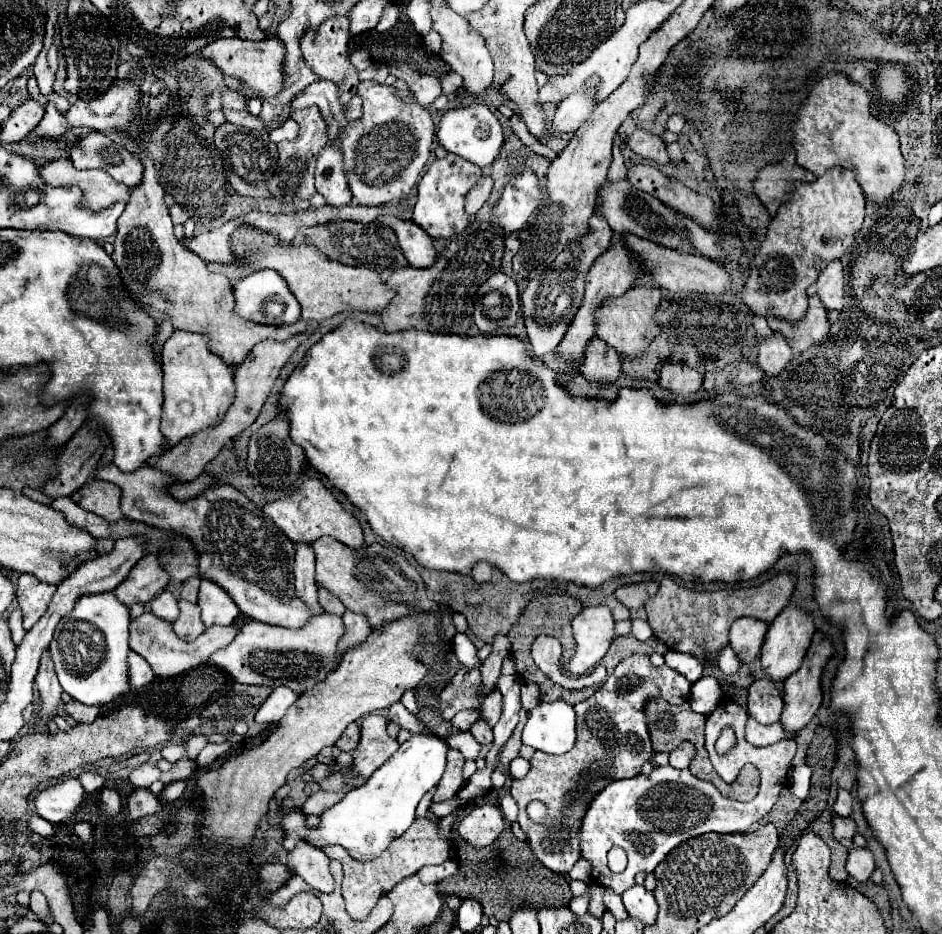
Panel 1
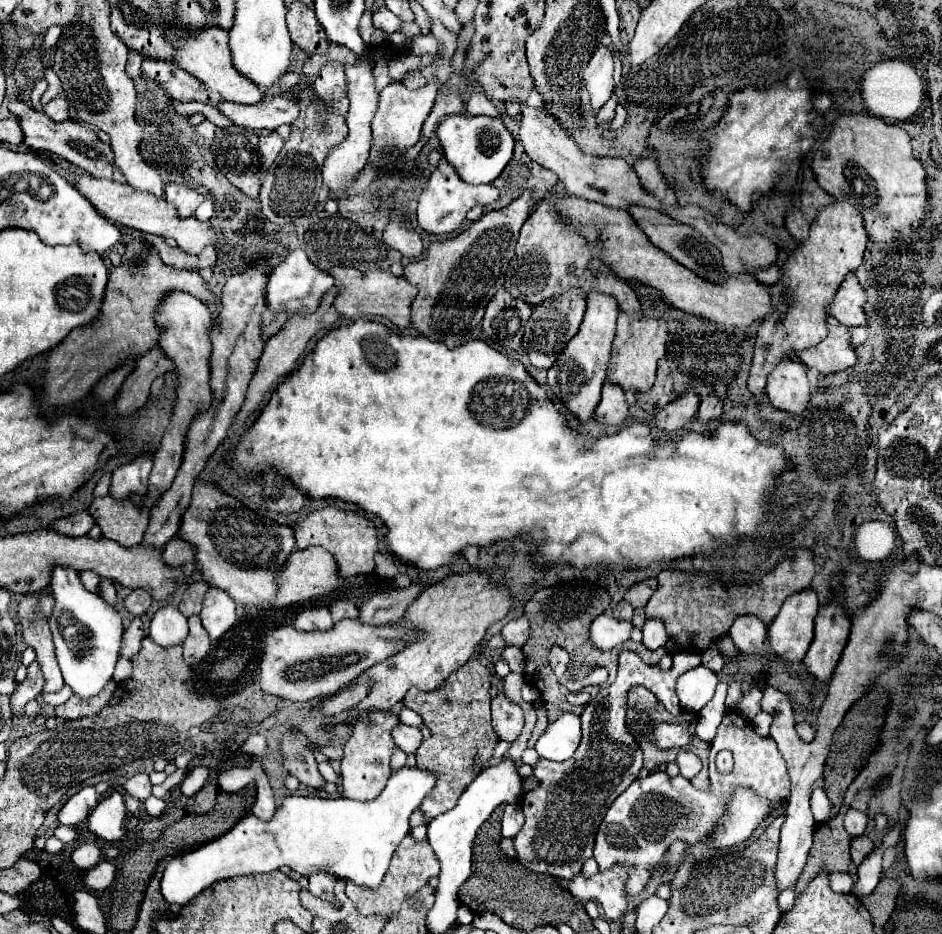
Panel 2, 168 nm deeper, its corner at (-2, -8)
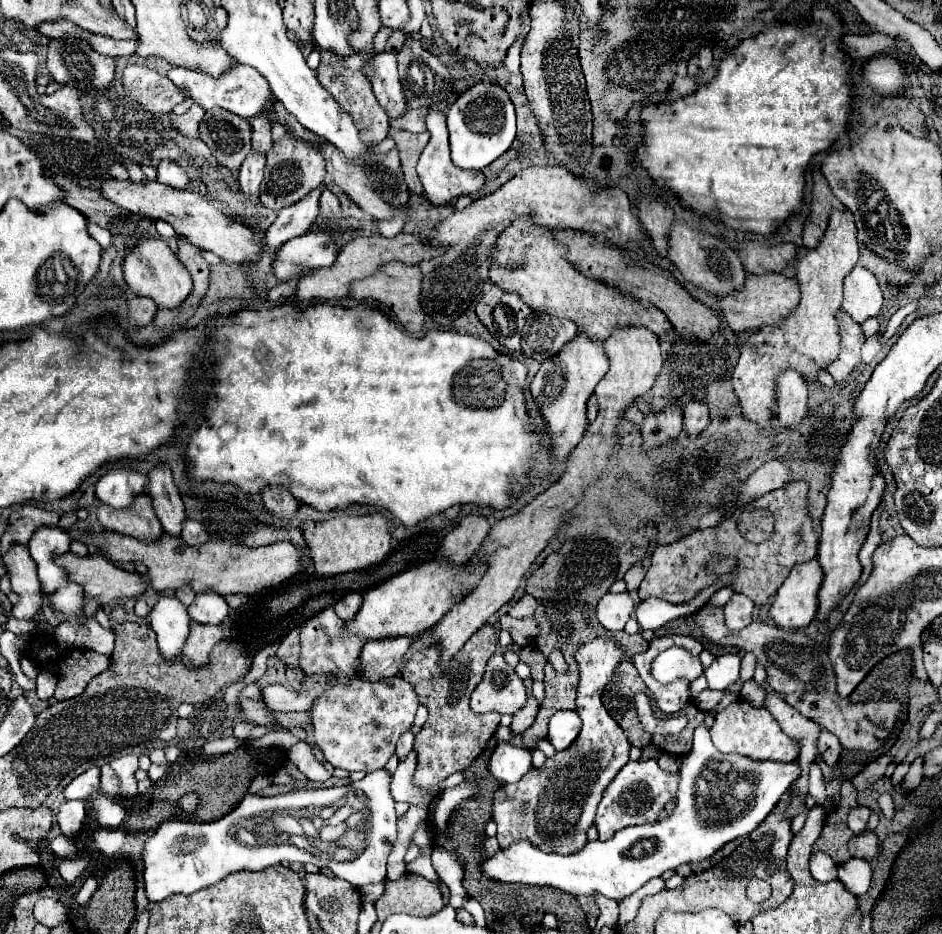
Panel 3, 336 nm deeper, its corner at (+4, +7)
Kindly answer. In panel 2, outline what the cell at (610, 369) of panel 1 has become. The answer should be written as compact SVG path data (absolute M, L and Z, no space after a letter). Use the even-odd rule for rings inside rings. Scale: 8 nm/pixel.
M605 383L601 403L595 409L595 419L609 427L619 427L625 419L629 419L629 405L625 401L625 393L619 387Z

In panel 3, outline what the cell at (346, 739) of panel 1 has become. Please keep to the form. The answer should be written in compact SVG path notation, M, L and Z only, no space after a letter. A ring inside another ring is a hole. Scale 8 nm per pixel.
M275 712L275 720L279 720L279 724L287 730L293 728L307 728L311 724L311 714L309 712Z

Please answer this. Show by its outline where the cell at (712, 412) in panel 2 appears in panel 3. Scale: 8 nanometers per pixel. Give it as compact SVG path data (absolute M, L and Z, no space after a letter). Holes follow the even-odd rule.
M689 400L683 406L685 416L685 432L689 436L697 436L709 424L709 406L699 400Z

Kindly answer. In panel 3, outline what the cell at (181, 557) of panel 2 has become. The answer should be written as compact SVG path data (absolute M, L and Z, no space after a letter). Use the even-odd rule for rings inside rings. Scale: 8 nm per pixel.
M185 520L183 522L183 530L181 530L181 538L185 544L189 546L199 546L203 542L209 540L209 534L205 532L205 528L197 522L197 520Z

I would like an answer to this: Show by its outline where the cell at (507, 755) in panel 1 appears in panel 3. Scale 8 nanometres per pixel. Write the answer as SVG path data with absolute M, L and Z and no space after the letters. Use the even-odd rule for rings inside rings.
M528 678L524 680L524 685L528 694L527 704L525 704L521 710L517 710L517 712L513 714L513 724L511 724L513 734L521 734L523 730L527 730L527 728L533 724L535 716L537 716L537 700L533 698L532 684L533 682L531 679Z

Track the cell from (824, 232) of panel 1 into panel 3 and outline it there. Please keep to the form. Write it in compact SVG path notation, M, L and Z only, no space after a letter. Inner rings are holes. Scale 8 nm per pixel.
M833 210L829 214L827 230L825 230L823 238L819 240L819 244L815 248L809 248L805 252L805 256L801 260L797 260L797 264L795 264L795 280L799 282L799 290L801 290L801 300L799 300L795 312L791 312L791 316L783 318L783 322L779 326L759 328L741 348L741 356L733 370L731 382L733 382L735 394L739 398L739 404L741 404L747 420L753 420L753 422L765 426L769 422L769 418L773 416L773 406L775 406L773 386L775 386L775 376L779 374L779 370L791 366L791 368L799 370L805 380L817 380L819 368L825 368L831 360L837 358L839 326L835 320L835 312L841 308L841 300L843 300L843 278L845 278L845 274L849 274L853 270L853 266L857 264L857 258L859 258L859 242L857 242L857 226L855 226L853 214L849 210Z

